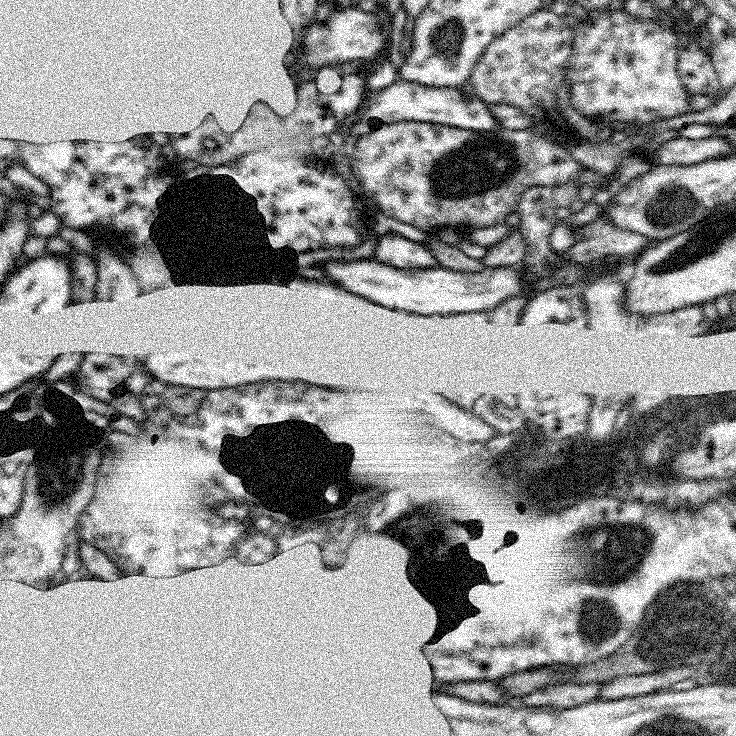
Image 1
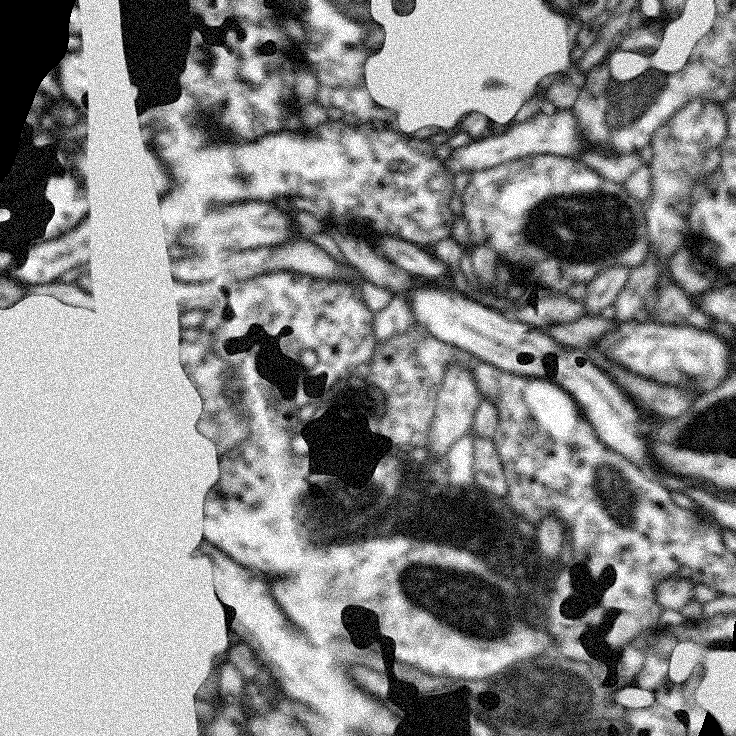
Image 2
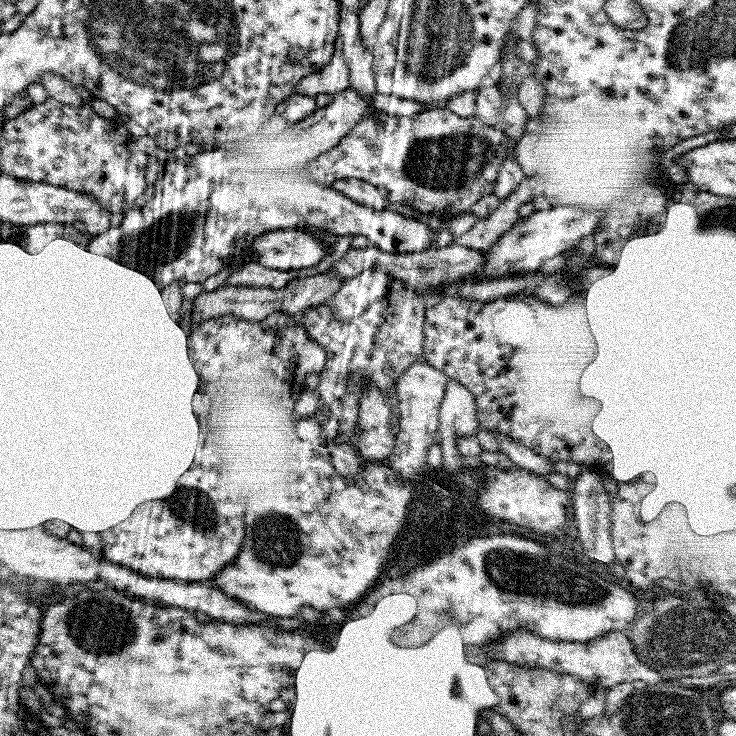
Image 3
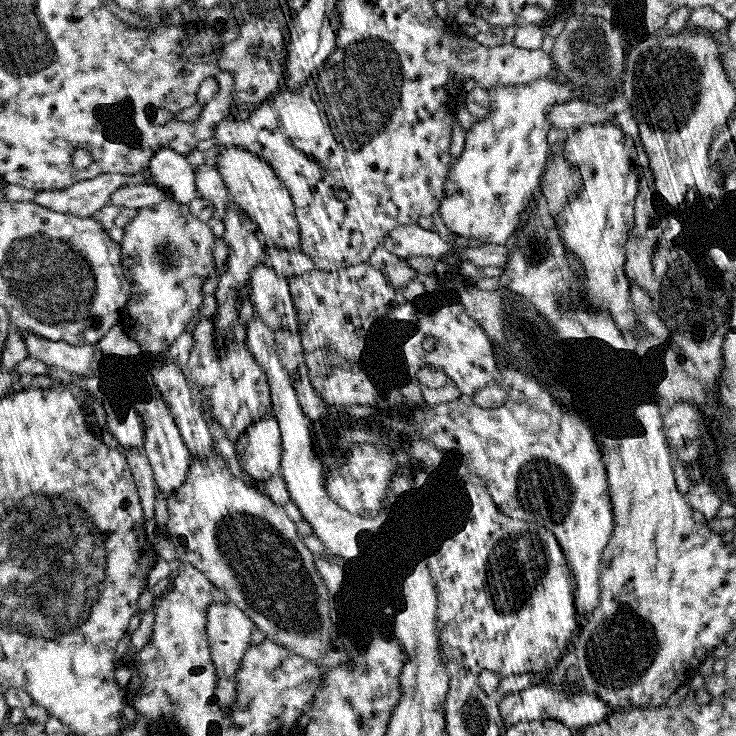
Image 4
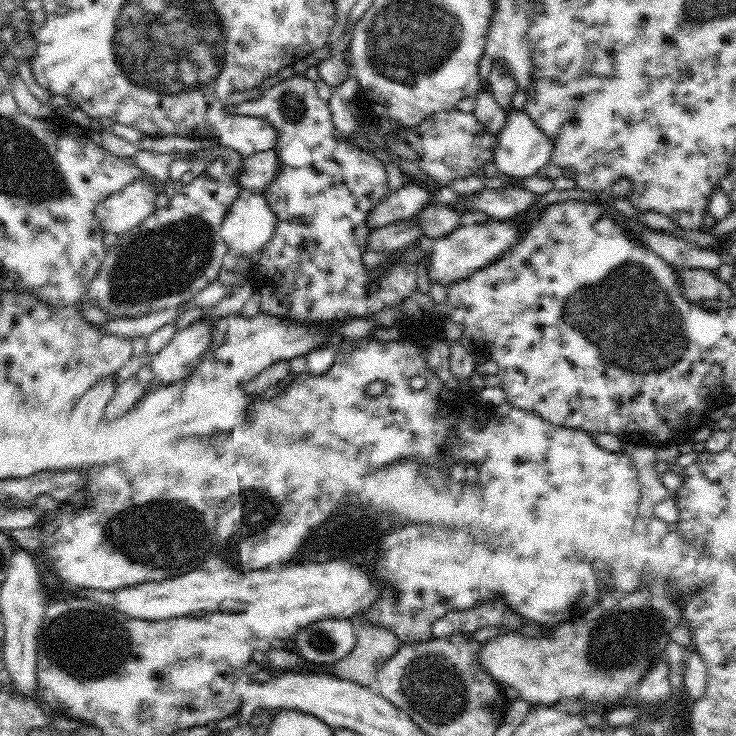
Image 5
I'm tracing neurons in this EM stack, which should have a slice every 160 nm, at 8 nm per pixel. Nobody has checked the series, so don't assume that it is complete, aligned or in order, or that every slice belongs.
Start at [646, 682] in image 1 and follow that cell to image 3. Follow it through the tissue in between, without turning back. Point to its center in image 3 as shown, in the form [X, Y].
[613, 659]

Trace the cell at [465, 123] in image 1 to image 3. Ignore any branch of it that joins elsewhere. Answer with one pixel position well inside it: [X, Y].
[304, 141]

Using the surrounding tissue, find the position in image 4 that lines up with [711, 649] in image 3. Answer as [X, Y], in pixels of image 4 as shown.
[603, 37]

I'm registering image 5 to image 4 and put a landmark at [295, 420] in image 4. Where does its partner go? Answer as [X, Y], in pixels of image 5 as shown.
[304, 264]

